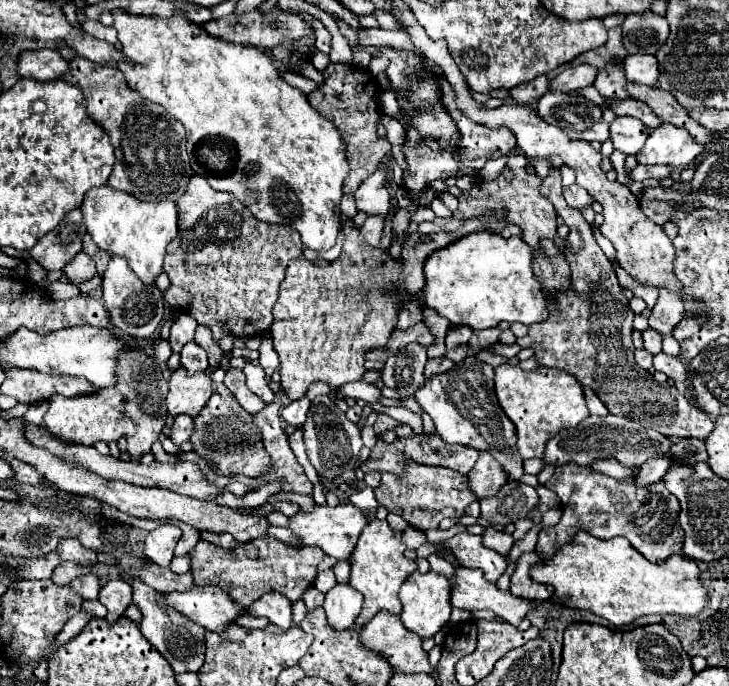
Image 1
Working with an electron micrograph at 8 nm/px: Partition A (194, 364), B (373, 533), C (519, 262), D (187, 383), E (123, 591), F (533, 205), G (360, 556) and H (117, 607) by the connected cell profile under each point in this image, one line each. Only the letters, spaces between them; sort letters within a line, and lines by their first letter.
A
B G
C
D
E H
F

